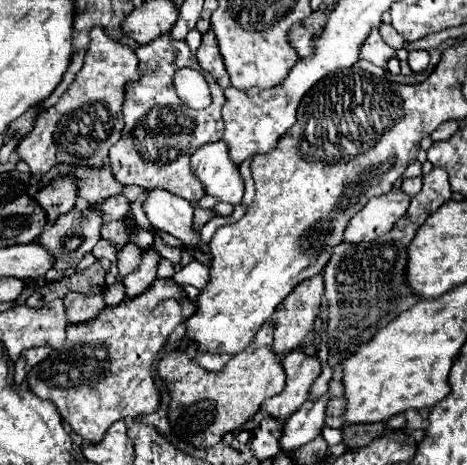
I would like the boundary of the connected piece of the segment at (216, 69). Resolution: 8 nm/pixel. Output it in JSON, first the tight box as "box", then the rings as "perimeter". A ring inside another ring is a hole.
{"box":[197,29,231,89],"perimeter":[[[209,29],[205,35],[203,35],[203,43],[201,47],[197,49],[197,59],[199,59],[199,65],[209,71],[217,81],[219,85],[225,89],[231,85],[229,81],[229,73],[225,69],[225,63],[223,63],[223,57],[217,49],[217,37],[213,33],[213,29]]]}

